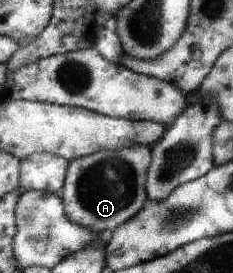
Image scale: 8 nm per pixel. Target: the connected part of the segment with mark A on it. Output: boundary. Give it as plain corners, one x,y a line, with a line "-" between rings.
138,145
119,150
100,150
91,156
72,160
67,184
61,193
68,217
78,225
98,233
115,232
146,203
147,169
150,147

